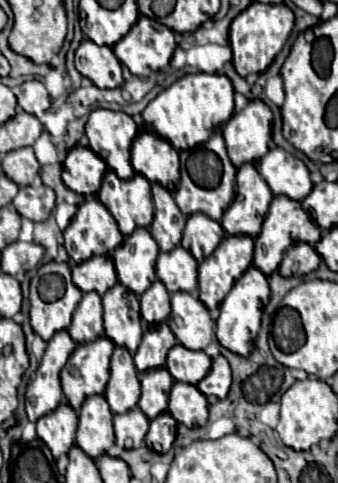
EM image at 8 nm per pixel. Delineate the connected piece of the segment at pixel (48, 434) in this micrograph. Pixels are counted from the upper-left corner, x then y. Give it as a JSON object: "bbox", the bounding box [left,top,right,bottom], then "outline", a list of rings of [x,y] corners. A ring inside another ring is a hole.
{"bbox":[37,401,77,461],"outline":[[[65,401],[55,411],[37,421],[37,437],[49,447],[55,461],[61,455],[69,453],[75,441],[75,431],[77,413],[71,411],[71,407],[67,407]]]}

